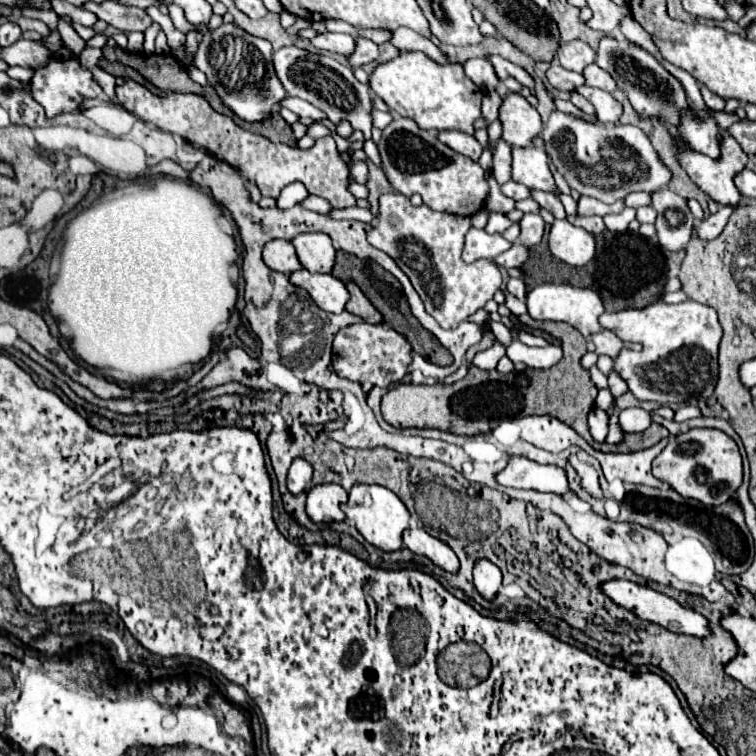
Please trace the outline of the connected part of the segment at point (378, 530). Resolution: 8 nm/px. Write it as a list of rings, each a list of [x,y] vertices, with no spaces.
[[[353,484],[349,490],[349,500],[345,504],[341,504],[341,508],[369,544],[373,544],[385,552],[403,548],[401,534],[405,528],[409,528],[409,510],[397,498],[397,494],[391,492],[389,488],[379,486],[379,484]]]

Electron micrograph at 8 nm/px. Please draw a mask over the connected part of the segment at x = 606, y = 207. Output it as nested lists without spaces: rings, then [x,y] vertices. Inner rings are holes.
[[[581,196],[579,200],[579,216],[605,216],[605,214],[619,214],[625,208],[623,202],[615,202],[615,204],[603,204],[595,198],[589,196]]]

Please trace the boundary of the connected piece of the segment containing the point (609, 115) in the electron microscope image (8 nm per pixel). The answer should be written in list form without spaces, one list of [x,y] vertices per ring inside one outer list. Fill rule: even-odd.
[[[591,86],[575,88],[575,92],[581,92],[595,106],[595,110],[599,112],[601,122],[617,122],[621,118],[623,106],[609,92],[603,92],[603,90],[591,88]]]

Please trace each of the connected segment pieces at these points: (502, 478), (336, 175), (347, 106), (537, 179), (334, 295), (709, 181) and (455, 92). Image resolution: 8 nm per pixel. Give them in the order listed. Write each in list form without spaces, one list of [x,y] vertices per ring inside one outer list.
[[[511,456],[509,464],[495,476],[499,484],[523,488],[523,490],[537,490],[537,492],[551,492],[565,500],[571,496],[571,488],[567,482],[567,474],[559,466],[545,466],[523,456]]]
[[[125,80],[125,84],[117,86],[115,94],[117,94],[117,102],[125,110],[129,110],[135,118],[153,122],[159,128],[169,130],[171,134],[183,136],[191,144],[211,150],[215,156],[231,164],[235,170],[255,180],[263,196],[277,198],[285,186],[293,182],[303,182],[309,194],[329,200],[335,208],[349,208],[357,204],[357,198],[349,192],[349,166],[339,156],[339,150],[331,136],[319,138],[315,146],[309,150],[299,150],[281,142],[271,142],[269,138],[253,134],[249,130],[243,130],[229,116],[215,112],[209,106],[209,102],[197,94],[169,92],[167,96],[155,96],[145,86],[133,80]]]
[[[283,46],[277,52],[273,52],[273,64],[275,64],[277,76],[283,82],[289,96],[297,96],[297,98],[307,100],[309,104],[325,110],[331,122],[349,120],[355,130],[363,130],[365,139],[371,139],[373,124],[369,112],[373,106],[371,106],[369,86],[361,84],[349,66],[337,62],[335,58],[313,54],[313,52],[297,48],[297,46]]]
[[[513,148],[513,180],[531,190],[561,194],[549,168],[549,158],[541,148]]]
[[[297,270],[289,276],[289,280],[291,284],[305,288],[321,310],[333,312],[333,314],[339,314],[345,310],[349,292],[339,278],[331,274],[311,274],[309,270]]]
[[[727,134],[723,136],[723,140],[721,140],[721,158],[719,160],[711,160],[711,158],[703,156],[703,154],[697,154],[697,152],[687,150],[687,148],[677,148],[677,150],[679,150],[679,162],[681,162],[681,166],[687,170],[687,174],[699,186],[701,192],[705,192],[711,200],[715,200],[721,206],[733,206],[733,208],[739,206],[741,194],[735,188],[733,178],[747,166],[749,158],[741,150],[741,146],[735,142],[733,136],[727,136]]]
[[[423,52],[399,54],[391,62],[379,64],[371,74],[371,88],[399,116],[415,120],[423,130],[461,130],[475,134],[475,120],[481,118],[483,92],[467,78],[463,64],[437,64]]]

